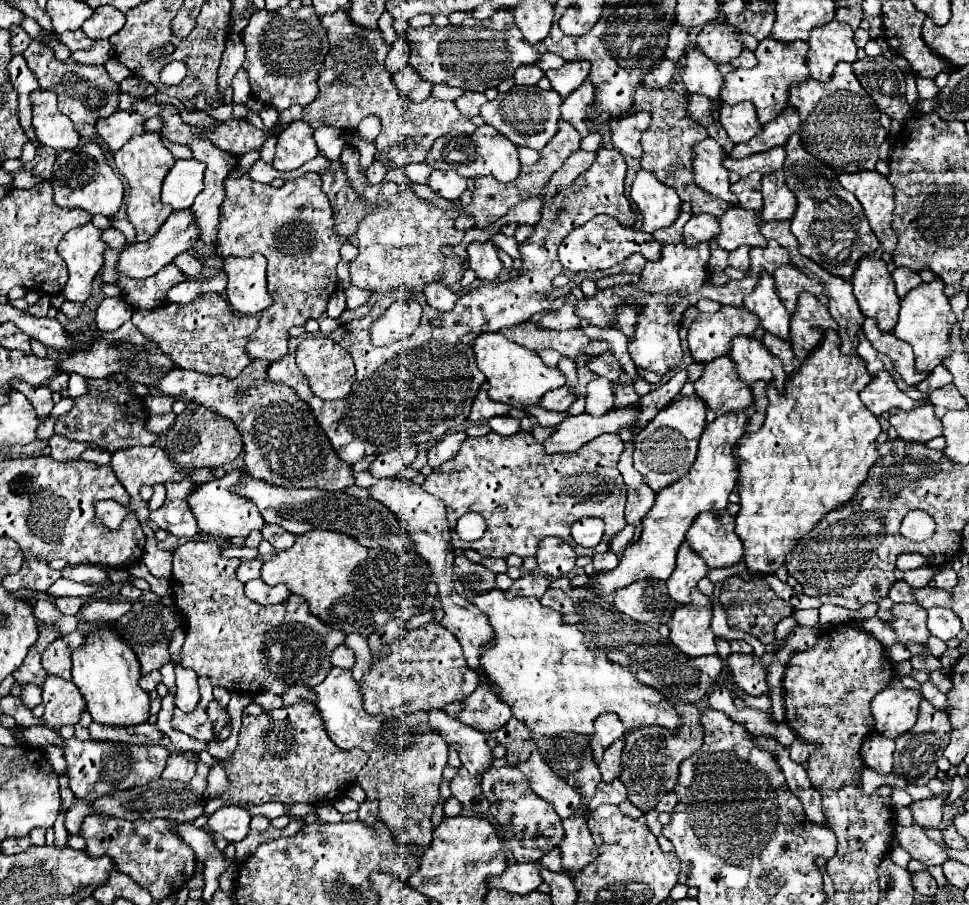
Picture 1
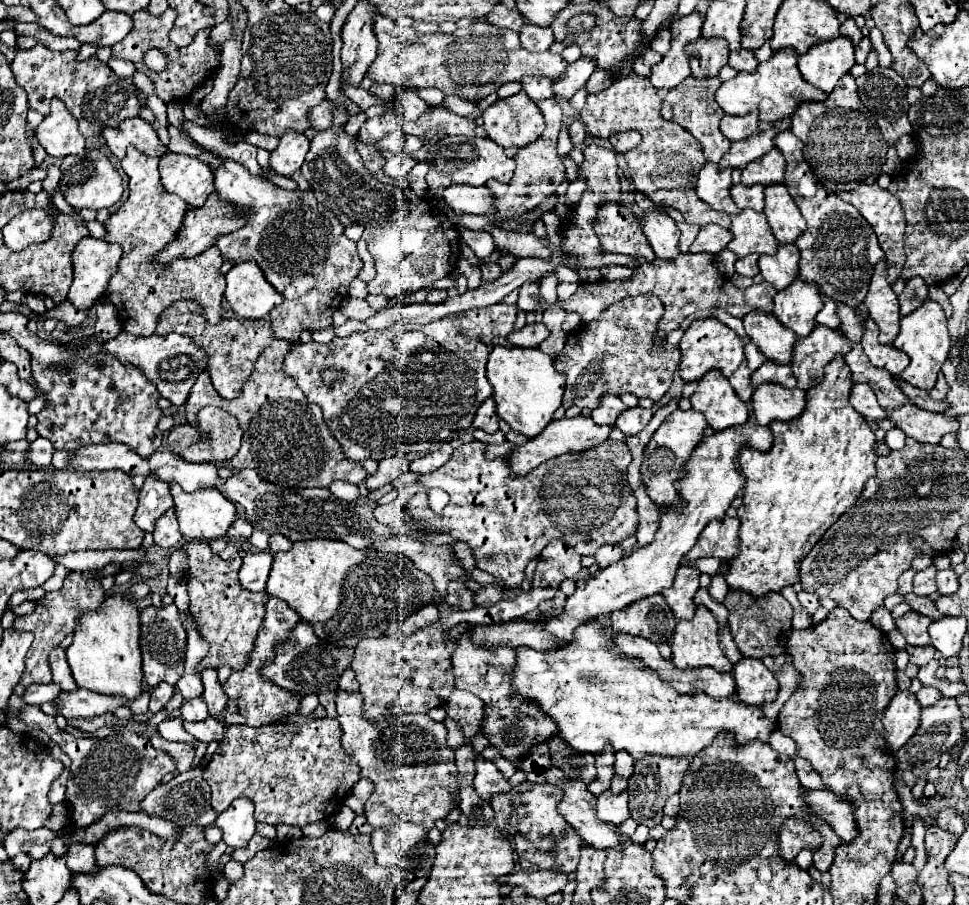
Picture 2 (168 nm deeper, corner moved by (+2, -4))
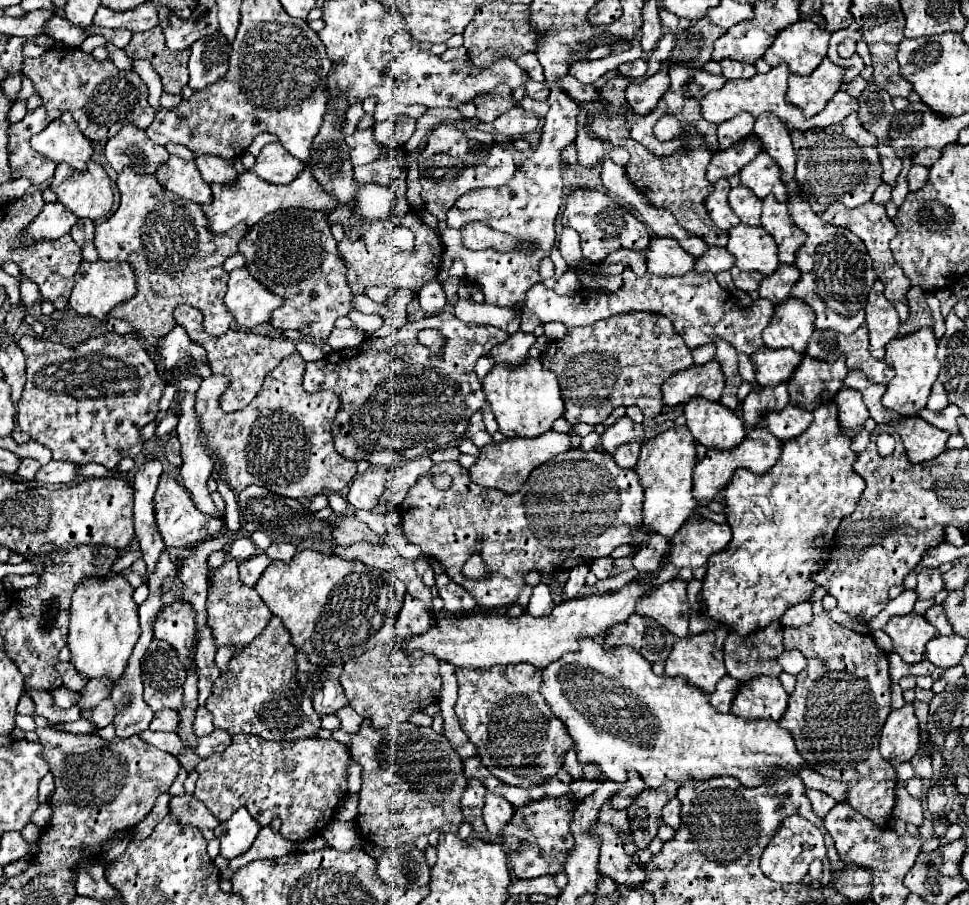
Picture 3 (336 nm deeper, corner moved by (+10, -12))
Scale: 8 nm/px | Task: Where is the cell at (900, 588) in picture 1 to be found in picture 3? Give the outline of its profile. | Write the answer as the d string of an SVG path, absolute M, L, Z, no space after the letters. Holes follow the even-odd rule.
M941 605L929 607L929 609L923 613L923 617L925 617L925 621L929 621L933 627L937 627L941 635L951 635L951 633L953 633L953 629L949 627L949 621L945 619L945 611L943 611Z

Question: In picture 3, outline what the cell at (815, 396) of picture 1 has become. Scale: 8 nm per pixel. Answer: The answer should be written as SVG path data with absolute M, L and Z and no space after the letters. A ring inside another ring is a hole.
M833 401L821 403L813 411L813 423L807 431L781 443L781 455L767 473L757 475L743 467L733 473L723 491L727 501L727 523L731 525L733 539L725 551L709 557L701 591L705 615L715 617L729 631L745 635L757 627L765 627L771 621L781 619L789 605L809 599L811 591L817 587L809 581L809 575L825 565L827 549L841 519L855 511L865 489L865 481L853 469L857 453L851 449L851 441L853 439L845 435L839 425L837 405Z

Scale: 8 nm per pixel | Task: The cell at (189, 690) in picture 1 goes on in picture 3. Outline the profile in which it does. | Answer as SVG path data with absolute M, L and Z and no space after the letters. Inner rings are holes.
M197 707L195 711L195 719L193 719L193 731L197 737L203 737L207 733L211 733L213 727L213 715L205 709L205 707Z

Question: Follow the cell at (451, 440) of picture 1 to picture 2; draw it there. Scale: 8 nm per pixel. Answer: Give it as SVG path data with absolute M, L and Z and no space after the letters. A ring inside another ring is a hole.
M443 443L437 451L427 453L425 457L411 461L411 471L417 473L417 475L427 475L427 473L439 469L441 465L445 465L445 461L449 461L451 453L453 453L453 447L449 443Z

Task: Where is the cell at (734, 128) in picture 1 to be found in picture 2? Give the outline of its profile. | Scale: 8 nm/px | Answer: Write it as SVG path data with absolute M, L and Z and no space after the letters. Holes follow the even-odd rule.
M751 111L743 117L733 117L733 115L725 115L721 119L721 131L729 141L741 141L753 133L759 131L759 119L757 119L757 111Z

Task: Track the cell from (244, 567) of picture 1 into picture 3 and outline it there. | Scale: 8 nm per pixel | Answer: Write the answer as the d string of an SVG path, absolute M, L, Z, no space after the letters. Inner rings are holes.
M265 553L253 555L247 561L241 561L239 563L239 577L241 577L241 581L245 585L249 585L249 587L255 587L255 583L259 581L261 573L269 567L269 563L271 563L271 559Z

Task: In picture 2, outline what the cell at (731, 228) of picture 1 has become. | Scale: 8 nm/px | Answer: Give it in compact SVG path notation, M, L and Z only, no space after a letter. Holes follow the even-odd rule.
M745 209L739 215L731 217L733 241L727 245L737 257L747 257L749 253L767 253L773 255L779 247L767 217L753 209Z

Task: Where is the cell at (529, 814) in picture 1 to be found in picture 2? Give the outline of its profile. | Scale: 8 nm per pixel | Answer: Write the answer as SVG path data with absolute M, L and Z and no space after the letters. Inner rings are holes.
M521 783L513 787L509 793L501 793L501 797L493 797L491 807L495 811L495 823L501 831L505 831L517 851L517 861L521 869L533 871L533 869L555 869L559 867L561 873L573 873L579 863L581 847L585 845L577 831L559 815L557 805L563 799L563 789L557 785L533 785L533 783Z

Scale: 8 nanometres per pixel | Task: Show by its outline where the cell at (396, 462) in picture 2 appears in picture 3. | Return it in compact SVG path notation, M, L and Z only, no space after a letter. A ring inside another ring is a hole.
M369 469L363 475L357 475L349 487L347 503L353 509L371 509L379 503L379 497L385 491L385 483L389 481L387 469Z

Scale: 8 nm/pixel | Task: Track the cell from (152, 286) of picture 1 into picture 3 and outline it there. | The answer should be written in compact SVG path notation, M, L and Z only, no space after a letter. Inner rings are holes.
M125 167L119 177L117 177L117 189L121 195L121 205L119 209L105 219L103 223L99 223L95 227L95 247L99 253L99 259L119 259L119 261L127 261L133 271L135 271L135 281L137 281L137 295L117 307L113 307L113 317L115 319L123 319L129 325L135 327L135 331L139 335L143 335L151 345L157 343L157 339L161 339L163 335L167 335L173 327L173 309L177 305L191 305L195 309L201 311L203 315L203 329L209 335L223 335L229 327L231 327L231 313L227 311L223 297L225 297L225 289L227 289L227 279L229 273L223 271L223 261L237 253L237 243L239 239L247 233L245 225L237 225L235 229L231 229L225 235L214 235L207 229L207 219L203 217L203 211L197 203L175 197L173 193L167 193L153 175L145 175L145 173L135 173L131 167Z

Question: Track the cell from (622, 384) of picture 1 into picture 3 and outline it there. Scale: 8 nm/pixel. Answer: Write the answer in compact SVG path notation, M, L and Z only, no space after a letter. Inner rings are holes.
M633 441L633 445L621 445L621 449L617 449L617 453L615 453L617 465L633 469L637 463L637 457L639 457L639 447L641 447L641 441Z

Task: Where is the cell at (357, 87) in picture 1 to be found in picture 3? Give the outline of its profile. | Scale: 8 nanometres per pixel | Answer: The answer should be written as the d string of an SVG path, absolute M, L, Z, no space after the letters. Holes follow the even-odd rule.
M359 129L353 135L349 135L345 141L351 149L349 155L351 155L353 165L365 165L379 159L381 145L377 145L373 137L373 129Z

